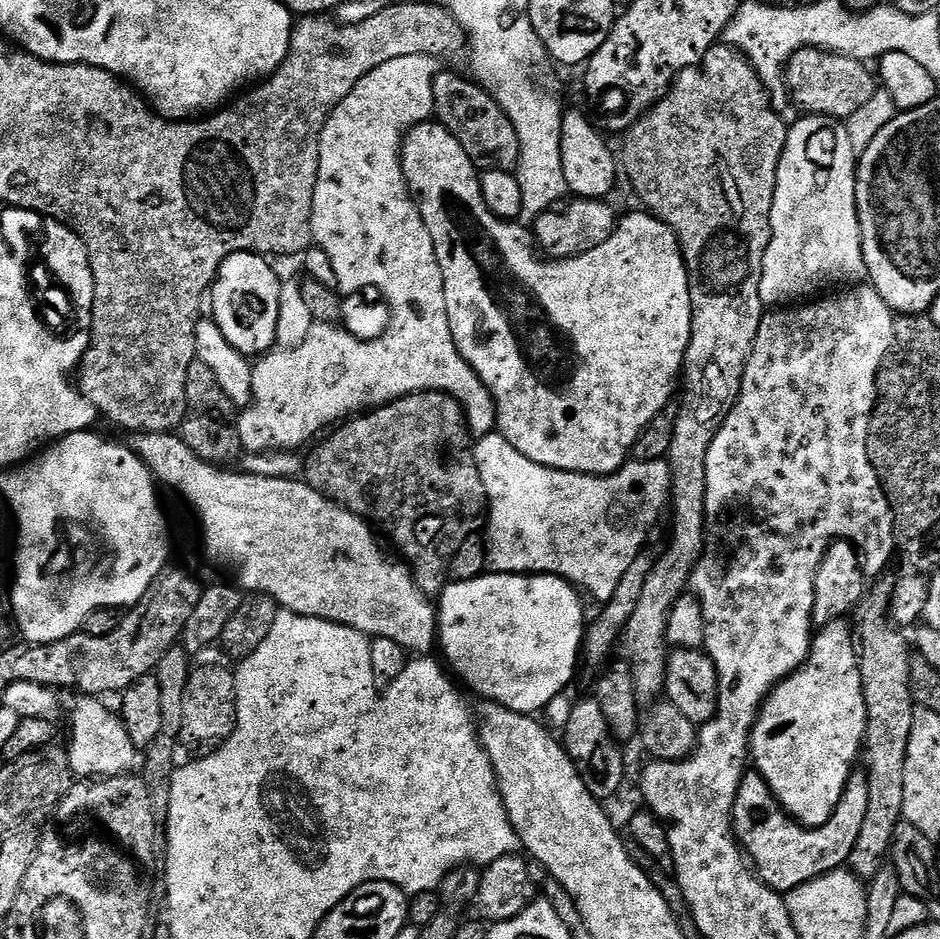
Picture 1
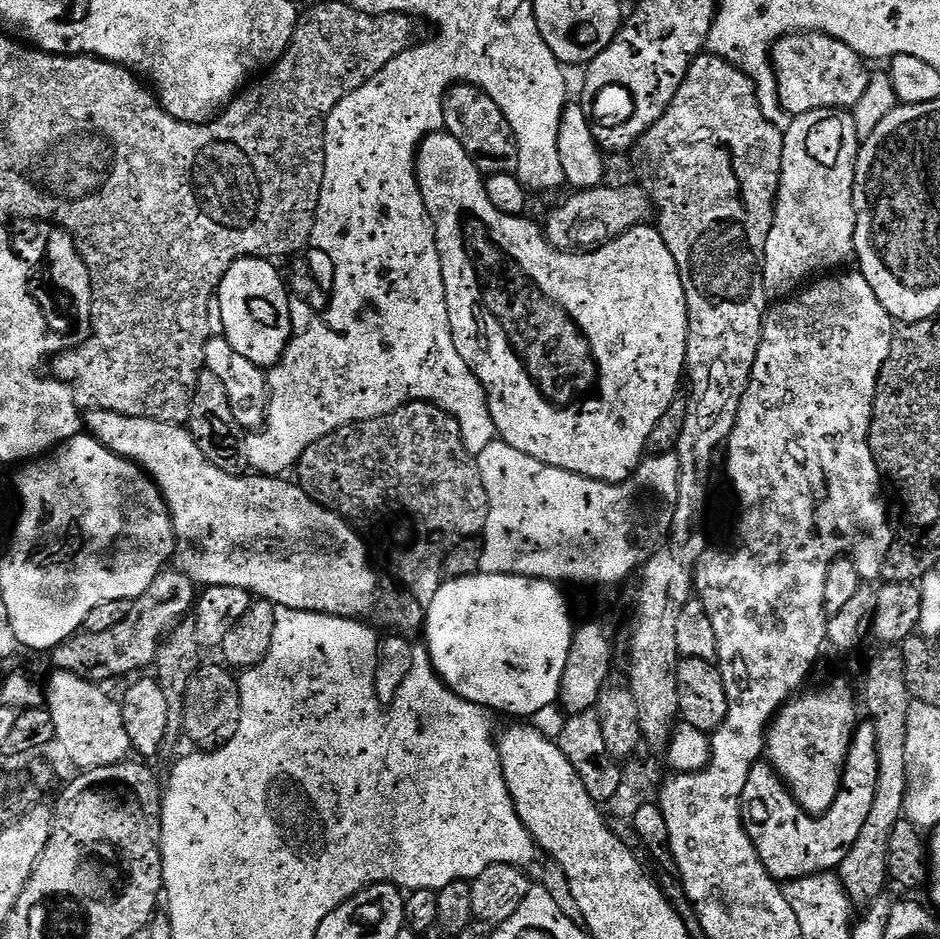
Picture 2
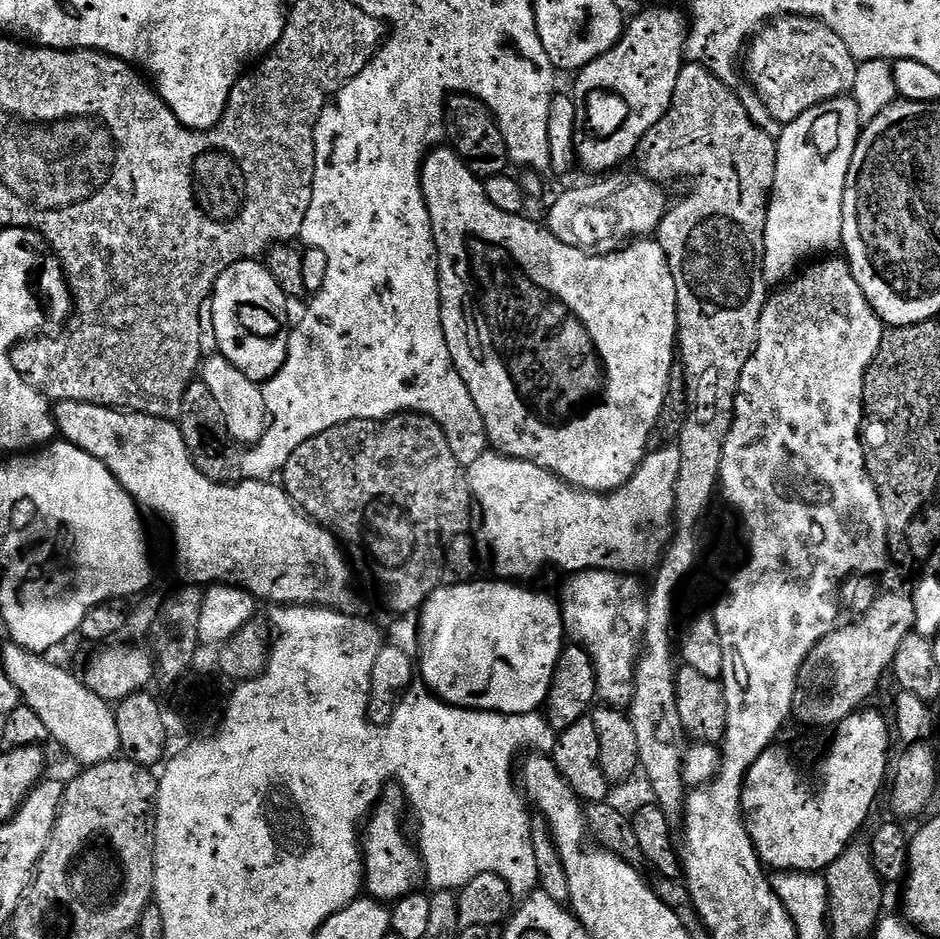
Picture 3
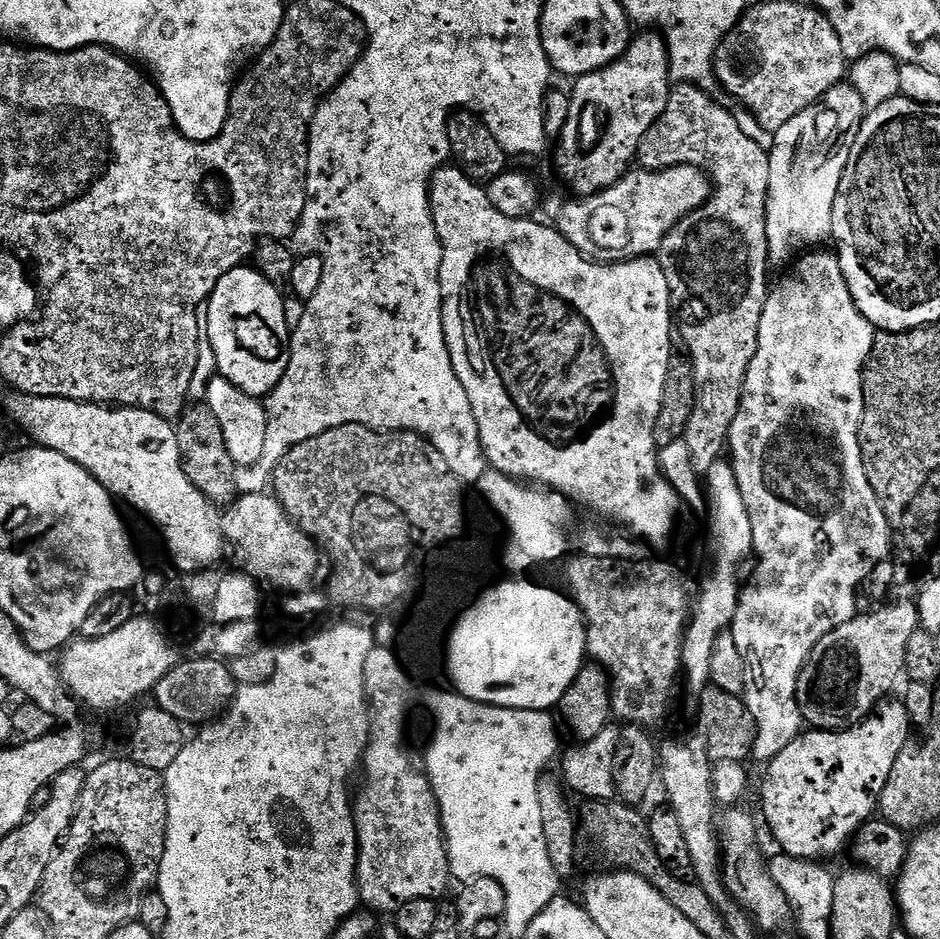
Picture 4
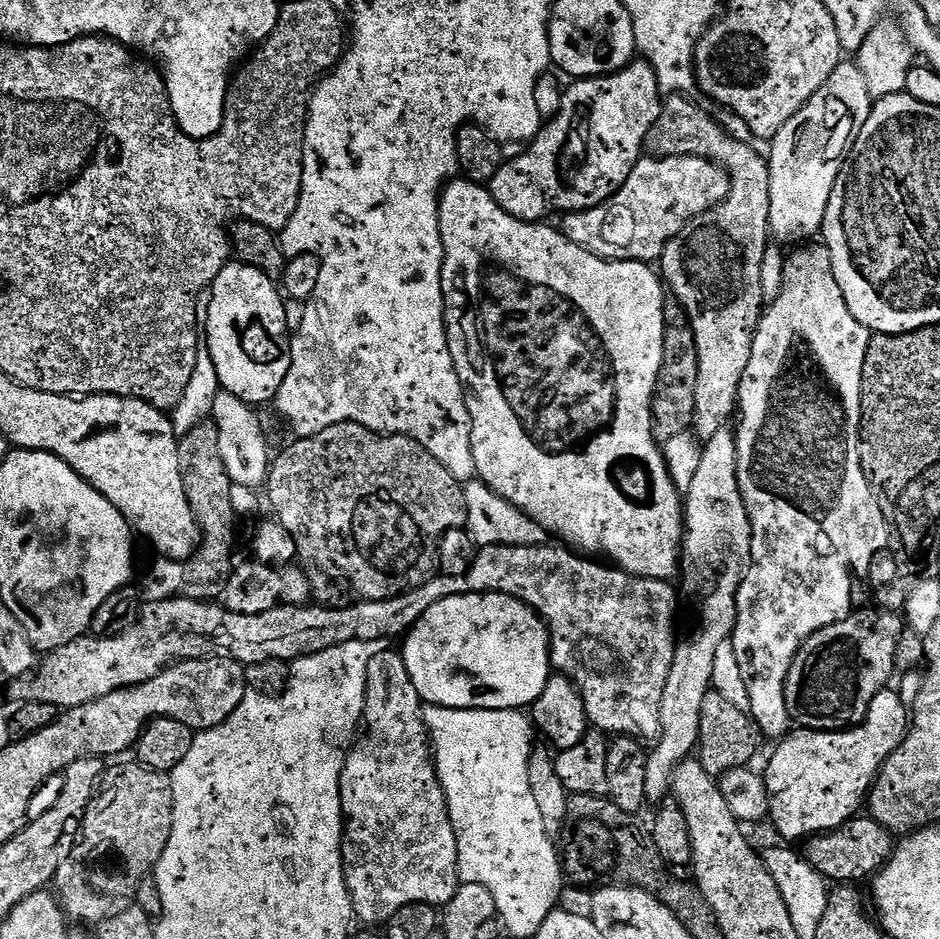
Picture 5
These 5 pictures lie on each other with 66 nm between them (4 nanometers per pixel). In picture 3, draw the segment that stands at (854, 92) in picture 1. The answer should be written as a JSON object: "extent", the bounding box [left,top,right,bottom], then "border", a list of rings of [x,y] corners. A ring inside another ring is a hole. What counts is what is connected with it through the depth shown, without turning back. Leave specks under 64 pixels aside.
{"extent":[747,16,858,125],"border":[[[805,16],[773,19],[751,37],[747,54],[752,84],[769,114],[781,125],[798,119],[815,104],[851,93],[858,67],[858,61],[831,29]]]}

